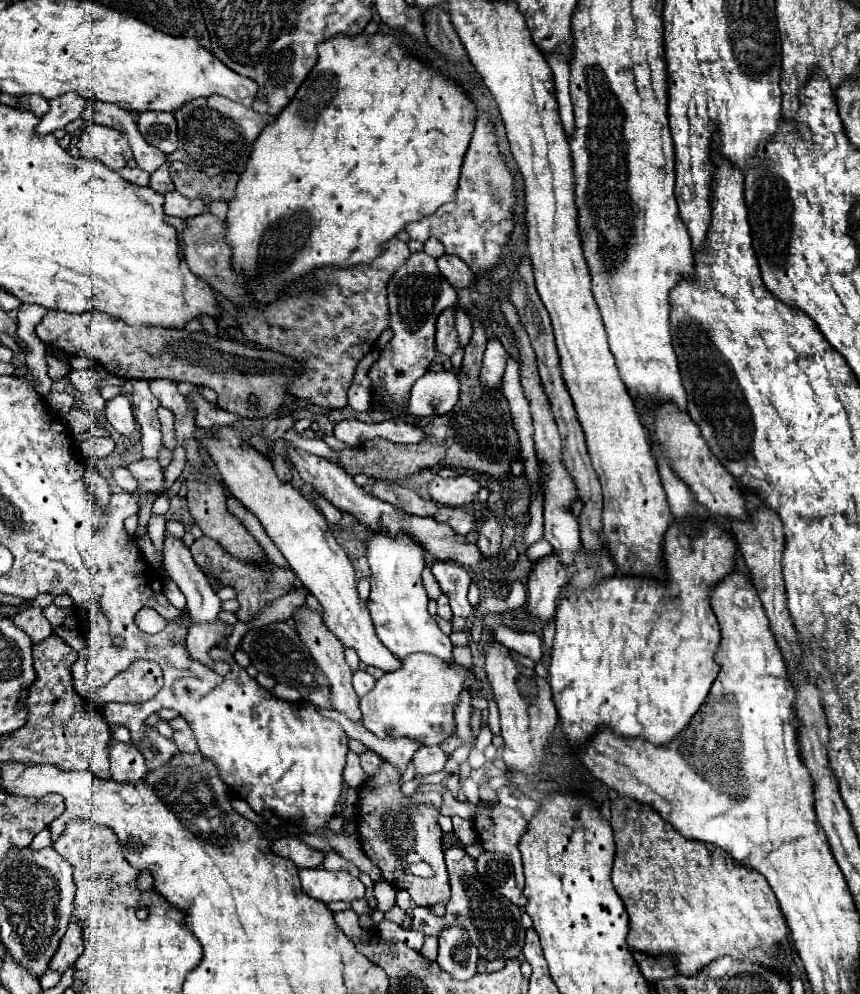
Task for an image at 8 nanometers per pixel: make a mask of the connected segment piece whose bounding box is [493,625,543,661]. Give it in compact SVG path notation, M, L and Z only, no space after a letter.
M499 625L493 629L493 637L501 641L505 647L517 651L519 655L525 655L533 661L539 661L543 657L543 647L541 647L541 637L537 633L523 633L515 631L511 627Z

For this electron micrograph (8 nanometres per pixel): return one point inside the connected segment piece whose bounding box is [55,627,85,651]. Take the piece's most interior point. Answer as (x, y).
(73, 638)

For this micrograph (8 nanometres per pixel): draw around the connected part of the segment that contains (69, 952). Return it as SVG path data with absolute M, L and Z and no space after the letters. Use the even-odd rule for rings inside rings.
M69 923L69 929L67 929L65 937L61 939L57 953L53 955L53 961L49 961L49 971L65 973L71 965L75 965L75 961L81 953L83 953L81 927L77 923Z

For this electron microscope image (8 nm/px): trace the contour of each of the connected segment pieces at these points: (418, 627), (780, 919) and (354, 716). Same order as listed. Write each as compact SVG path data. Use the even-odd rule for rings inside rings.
M379 529L365 541L367 563L371 569L371 597L369 613L381 643L399 659L407 653L431 653L443 661L451 661L451 641L437 627L435 619L427 613L427 593L421 583L421 571L425 569L425 549L413 541L413 537L389 537L387 529Z
M617 797L611 801L611 827L617 845L613 885L629 915L627 945L631 951L675 955L679 973L685 977L697 975L713 959L725 955L733 959L753 957L753 961L773 971L789 973L789 963L793 961L789 929L769 883L759 871L735 863L727 853L715 849L715 845L711 845L709 853L705 847L707 843L681 837L673 825L653 811L653 807L629 797Z
M299 607L295 609L293 617L295 621L295 629L297 629L297 635L301 637L301 641L305 643L305 647L311 651L315 663L319 665L319 669L329 677L329 683L331 683L331 699L333 699L333 707L339 711L339 713L345 713L351 721L355 723L361 723L361 711L359 711L359 697L357 693L353 691L351 687L351 675L353 671L349 669L349 665L345 663L345 657L343 657L343 645L341 641L329 633L329 629L325 629L325 623L321 621L321 615L317 611L311 611L307 607Z

